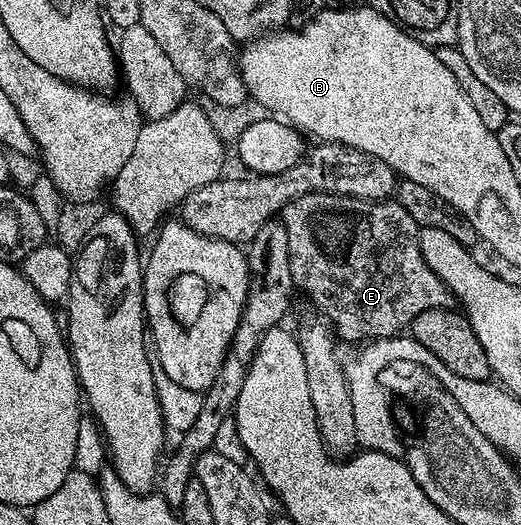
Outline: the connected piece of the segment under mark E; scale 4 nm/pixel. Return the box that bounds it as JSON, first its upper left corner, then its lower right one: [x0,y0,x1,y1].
[280,193,455,344]

